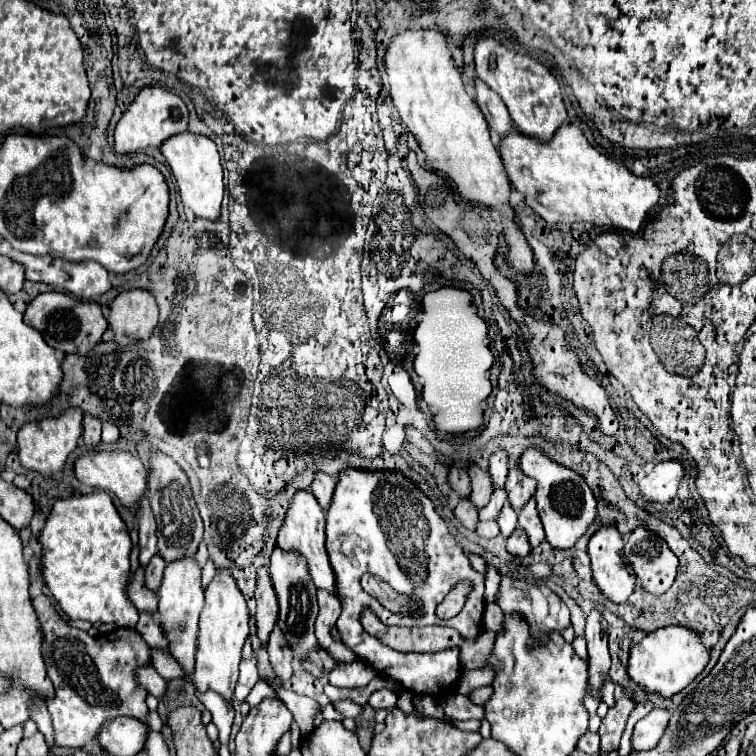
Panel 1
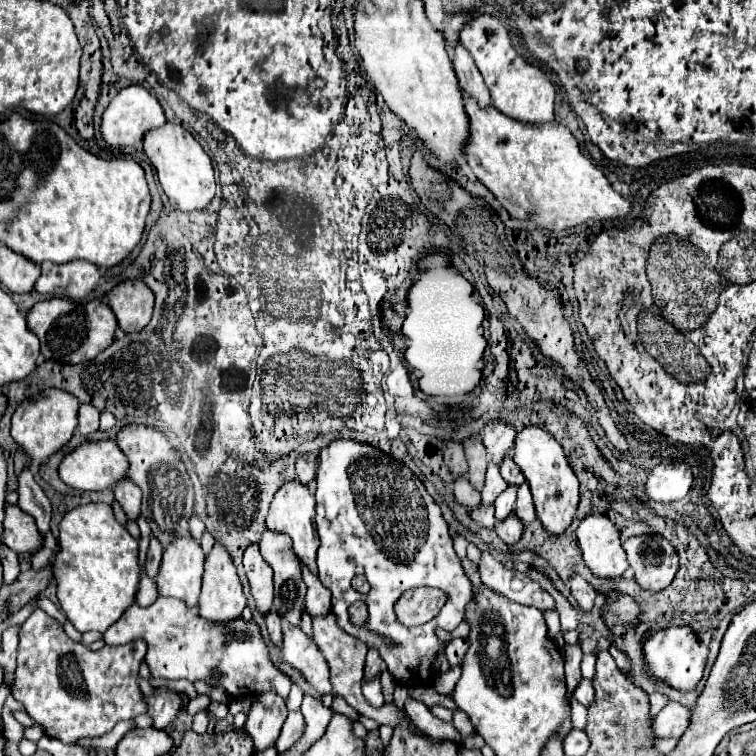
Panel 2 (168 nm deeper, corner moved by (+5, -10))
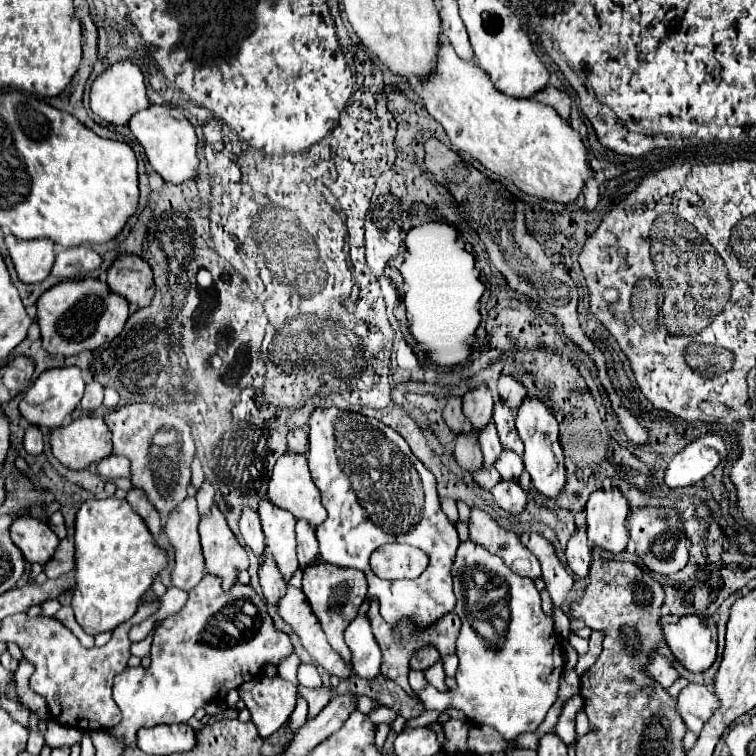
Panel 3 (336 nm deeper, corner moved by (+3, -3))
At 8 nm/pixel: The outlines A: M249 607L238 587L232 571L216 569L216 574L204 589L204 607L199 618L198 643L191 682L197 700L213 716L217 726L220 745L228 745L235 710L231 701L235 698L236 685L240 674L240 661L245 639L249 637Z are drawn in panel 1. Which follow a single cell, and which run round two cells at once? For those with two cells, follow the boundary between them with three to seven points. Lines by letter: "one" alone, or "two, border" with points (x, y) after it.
A: two, border (194, 687), (200, 691), (213, 690), (230, 702)

